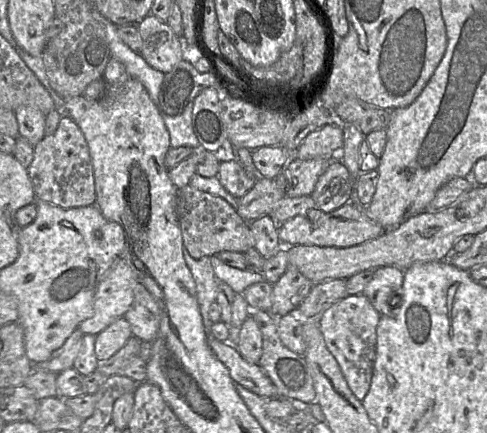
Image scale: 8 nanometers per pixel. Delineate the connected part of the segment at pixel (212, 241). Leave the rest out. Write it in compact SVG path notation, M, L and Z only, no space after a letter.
M190 184L177 189L176 212L182 232L183 245L189 254L200 259L220 251L246 252L254 247L249 222L244 221L225 199L194 188Z

